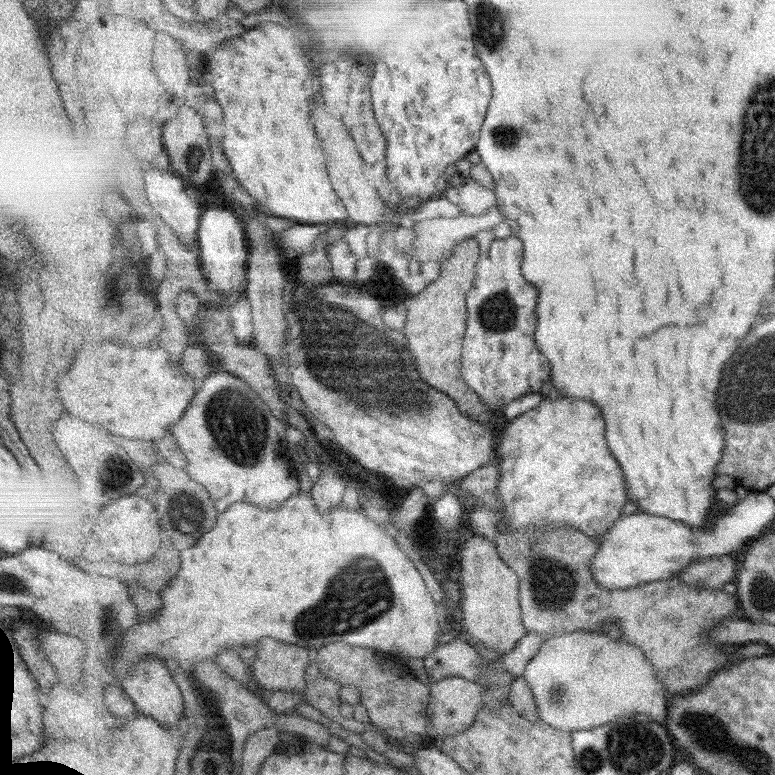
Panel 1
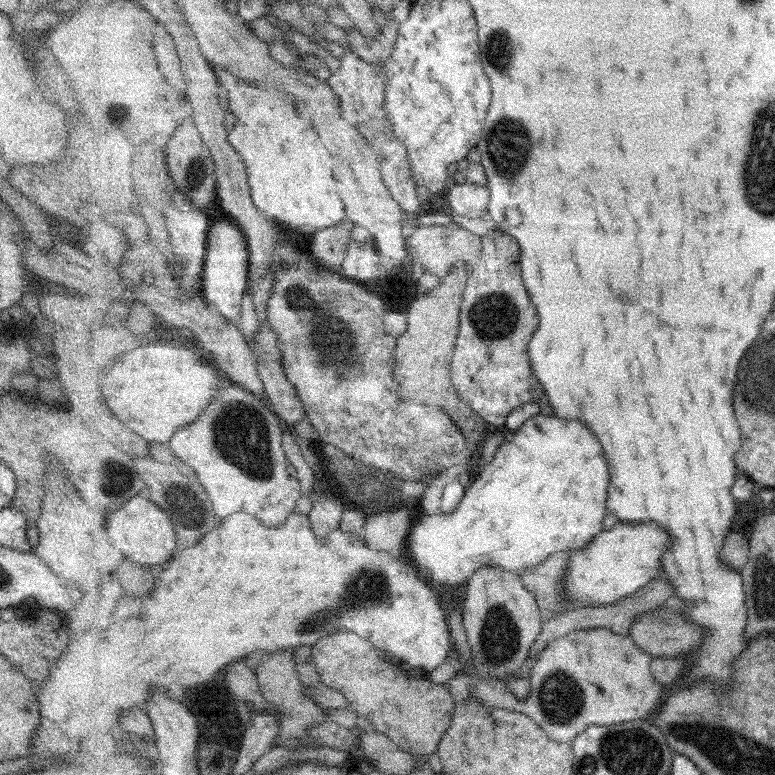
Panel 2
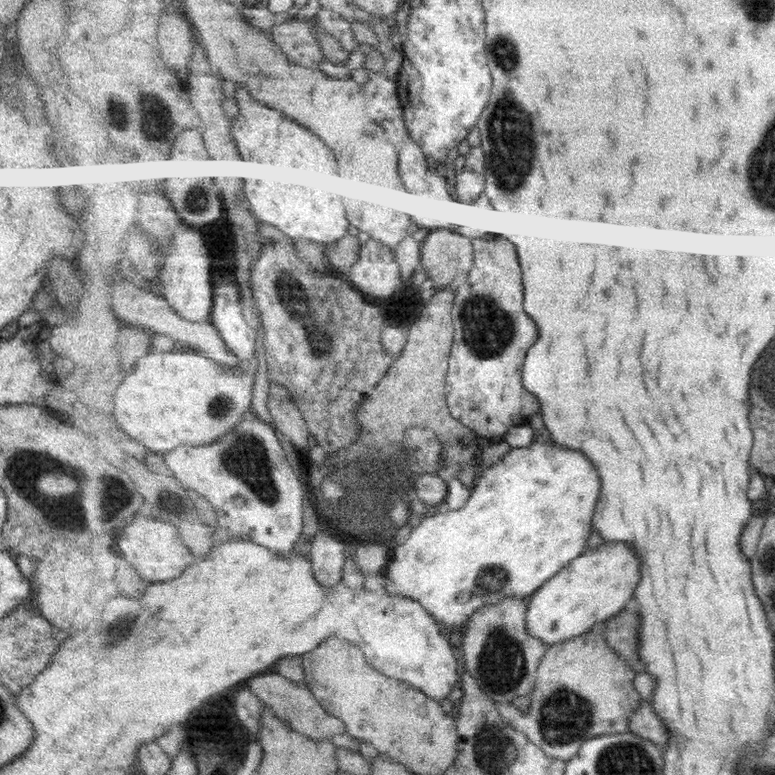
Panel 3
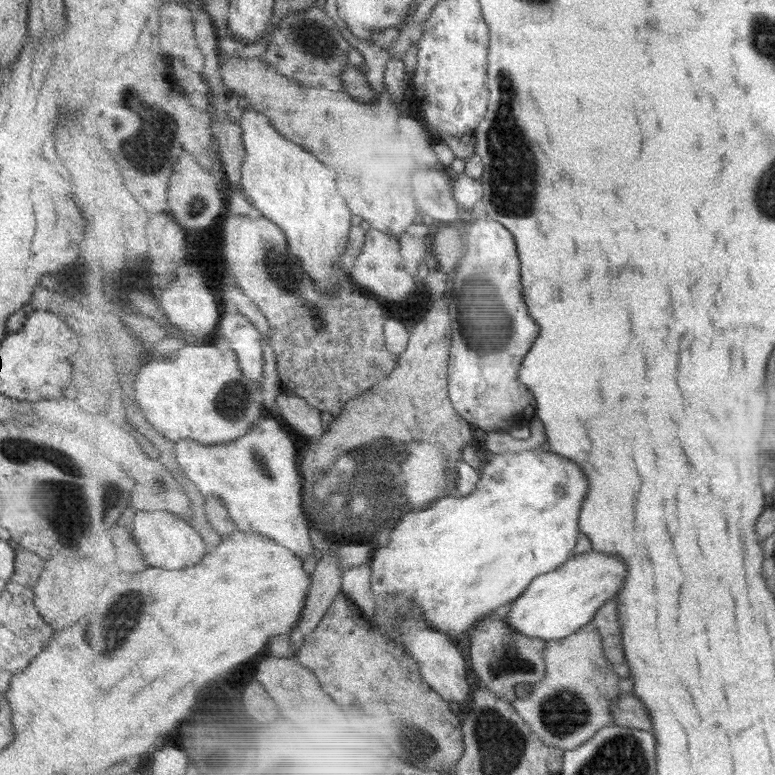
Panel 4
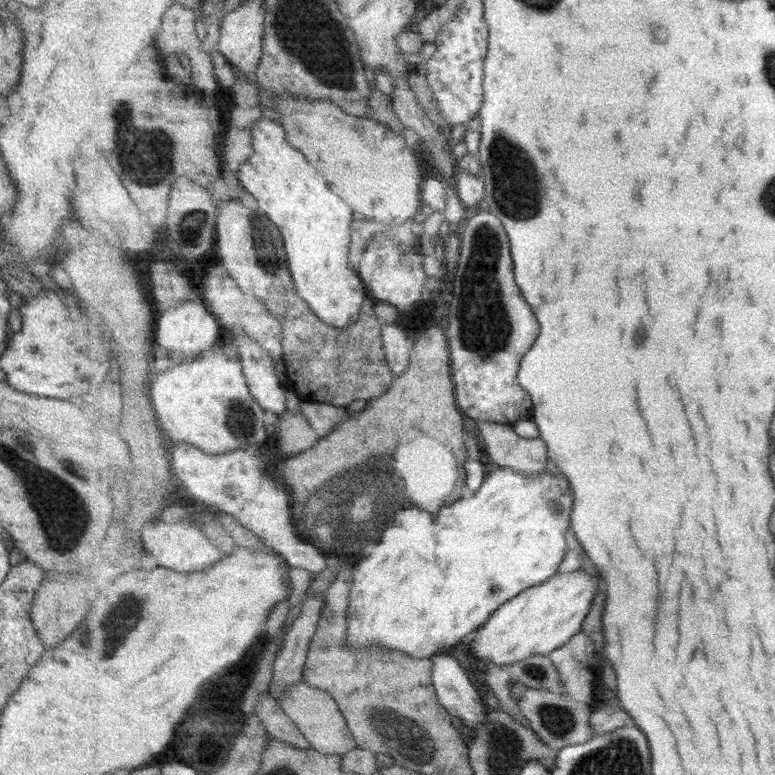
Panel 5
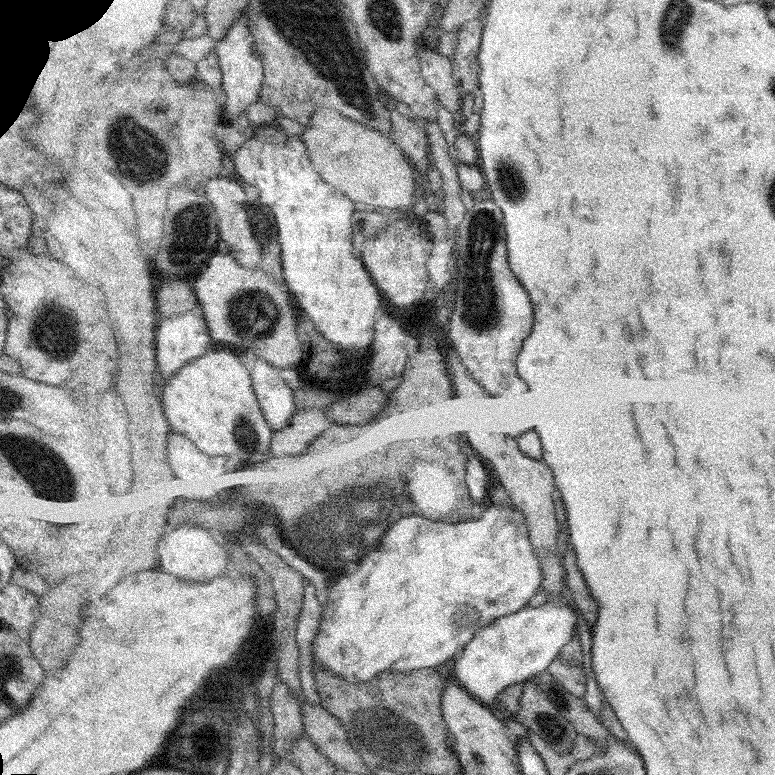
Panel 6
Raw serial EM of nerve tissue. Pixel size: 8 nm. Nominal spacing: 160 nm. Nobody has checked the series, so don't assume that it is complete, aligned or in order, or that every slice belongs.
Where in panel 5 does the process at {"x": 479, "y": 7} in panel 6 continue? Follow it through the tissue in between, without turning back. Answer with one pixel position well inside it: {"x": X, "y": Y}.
{"x": 429, "y": 30}

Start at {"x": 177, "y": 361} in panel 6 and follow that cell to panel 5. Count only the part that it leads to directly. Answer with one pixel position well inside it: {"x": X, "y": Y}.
{"x": 187, "y": 331}

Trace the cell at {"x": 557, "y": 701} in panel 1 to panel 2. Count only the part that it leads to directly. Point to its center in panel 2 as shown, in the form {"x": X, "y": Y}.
{"x": 592, "y": 678}

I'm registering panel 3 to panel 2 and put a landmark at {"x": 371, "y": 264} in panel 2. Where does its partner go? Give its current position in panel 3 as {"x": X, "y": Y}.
{"x": 370, "y": 272}

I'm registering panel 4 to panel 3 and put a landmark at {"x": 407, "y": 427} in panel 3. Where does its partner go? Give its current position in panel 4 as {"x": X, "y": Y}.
{"x": 408, "y": 416}

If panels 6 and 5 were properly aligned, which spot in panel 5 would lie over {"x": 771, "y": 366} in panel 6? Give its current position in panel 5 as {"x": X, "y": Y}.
{"x": 772, "y": 373}

